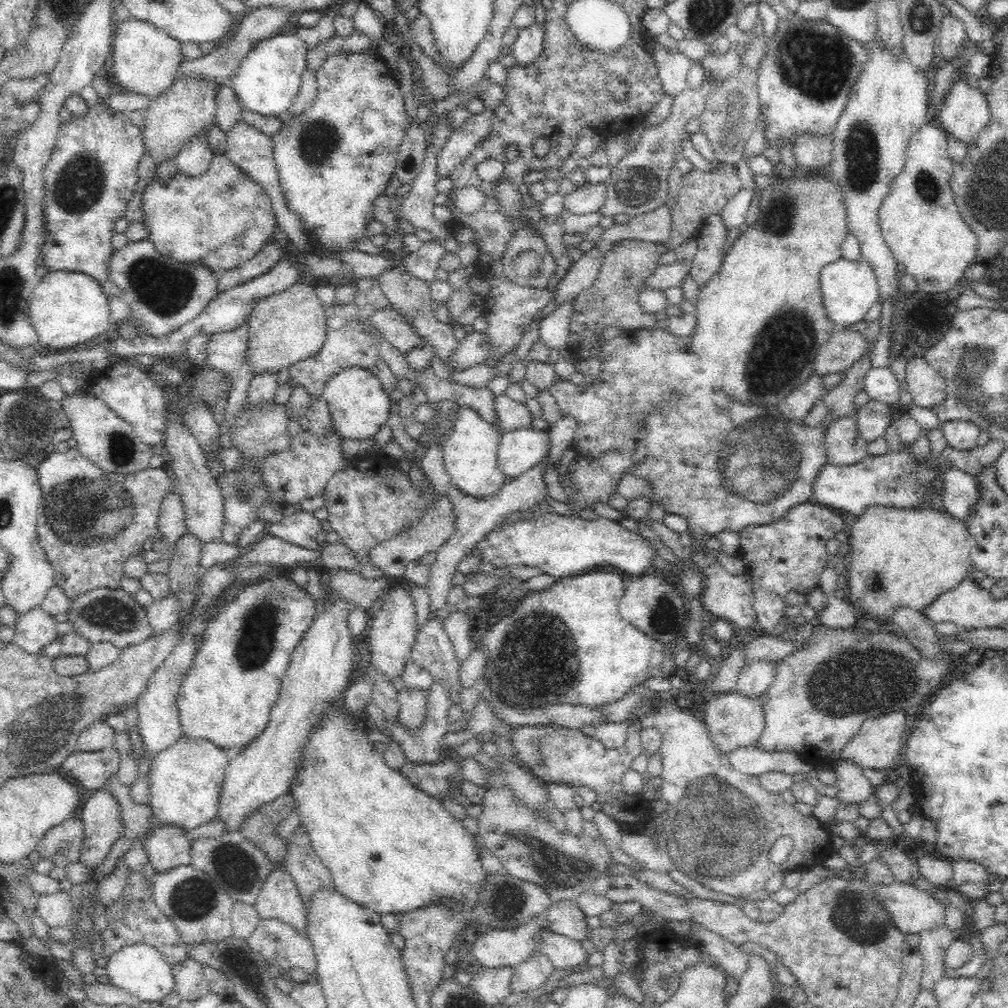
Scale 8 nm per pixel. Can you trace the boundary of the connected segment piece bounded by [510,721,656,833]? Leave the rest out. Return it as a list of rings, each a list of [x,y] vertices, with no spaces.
[[[630,722],[626,744],[620,750],[606,750],[595,736],[588,737],[581,729],[562,727],[515,727],[510,739],[518,760],[533,770],[533,774],[539,779],[548,783],[565,784],[575,791],[578,788],[590,788],[598,796],[600,811],[620,826],[622,833],[636,833],[656,816],[656,809],[646,798],[626,794],[621,785],[622,778],[633,768],[635,759],[642,753],[642,729],[640,723]]]

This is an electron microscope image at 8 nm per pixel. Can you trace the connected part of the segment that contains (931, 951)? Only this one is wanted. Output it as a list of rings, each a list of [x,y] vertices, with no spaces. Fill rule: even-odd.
[[[946,927],[919,934],[920,955],[923,961],[921,989],[932,989],[945,978],[946,952],[958,939],[957,933]]]

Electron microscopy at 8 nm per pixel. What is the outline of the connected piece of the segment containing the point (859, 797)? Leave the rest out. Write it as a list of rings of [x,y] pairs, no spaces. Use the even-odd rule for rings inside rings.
[[[842,760],[834,768],[837,776],[838,800],[840,802],[861,803],[872,796],[872,785],[864,774],[865,769],[852,760]]]

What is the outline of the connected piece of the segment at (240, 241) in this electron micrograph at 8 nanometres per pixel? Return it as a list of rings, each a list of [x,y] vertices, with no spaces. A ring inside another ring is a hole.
[[[225,154],[215,156],[207,172],[198,178],[192,179],[178,172],[169,183],[156,177],[151,185],[143,188],[144,216],[141,220],[150,231],[149,240],[163,257],[198,263],[221,273],[248,264],[264,245],[274,242],[272,236],[279,224],[268,193]]]

